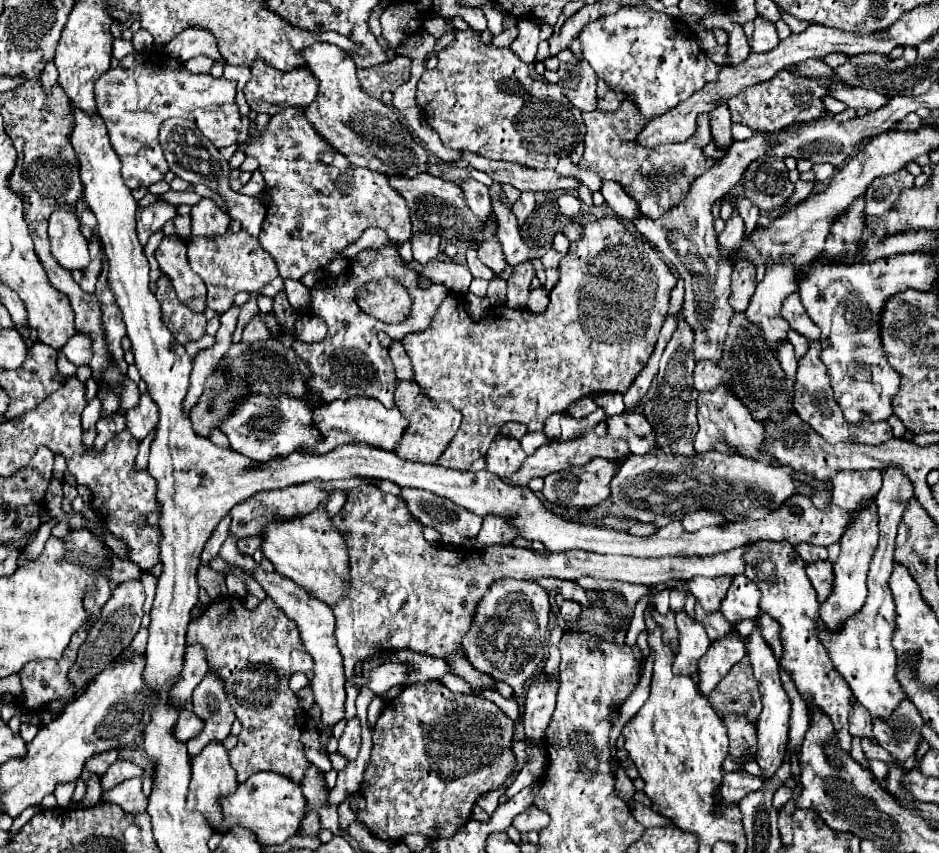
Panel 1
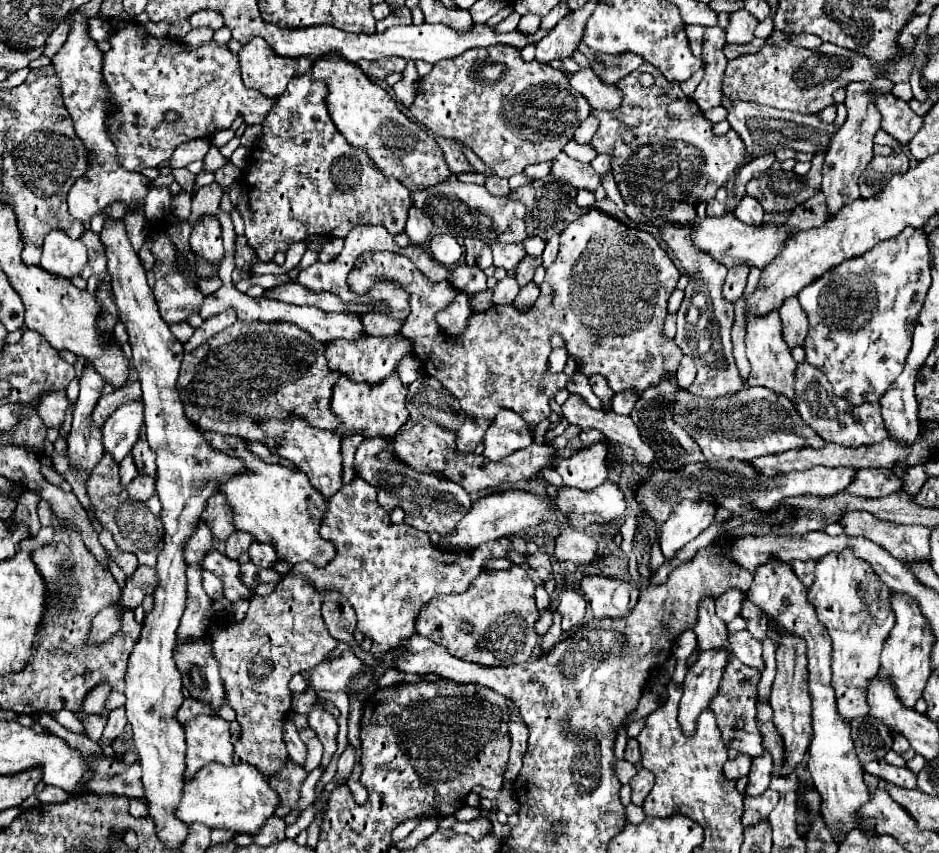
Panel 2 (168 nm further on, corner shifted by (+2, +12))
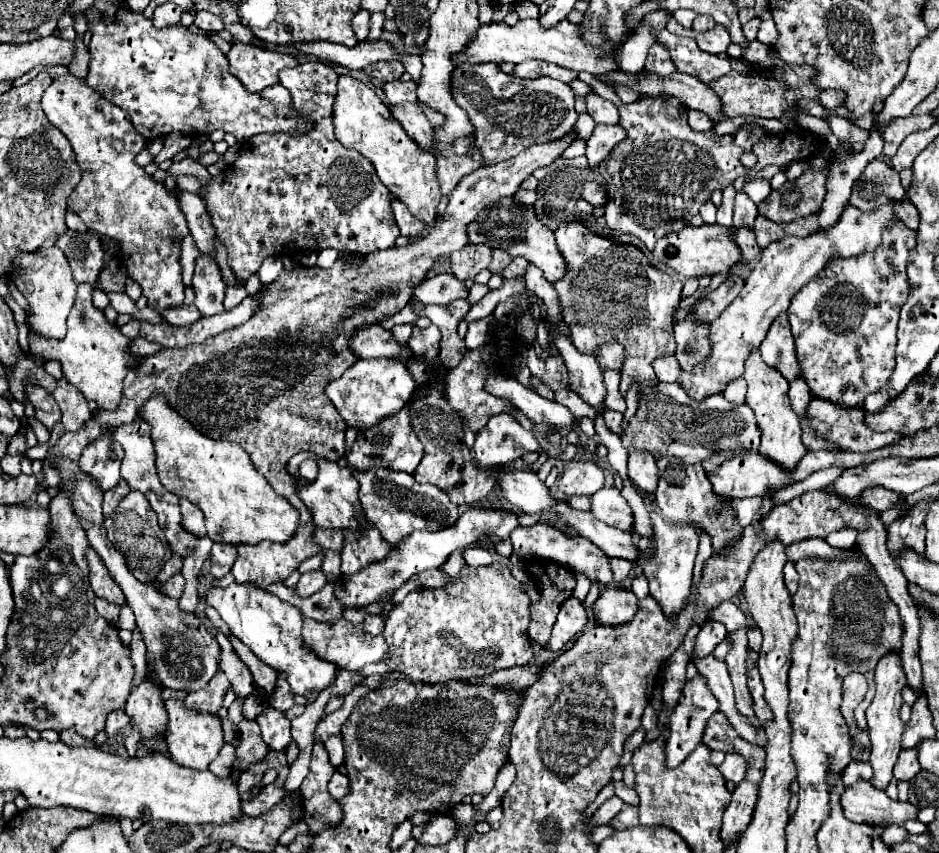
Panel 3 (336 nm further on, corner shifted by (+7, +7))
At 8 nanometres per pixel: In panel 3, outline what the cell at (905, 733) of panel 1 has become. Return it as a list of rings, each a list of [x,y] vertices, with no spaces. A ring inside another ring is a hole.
[[[914,747],[912,749],[902,749],[900,757],[896,761],[896,767],[894,767],[894,777],[898,781],[910,781],[918,771],[920,771],[918,751]]]

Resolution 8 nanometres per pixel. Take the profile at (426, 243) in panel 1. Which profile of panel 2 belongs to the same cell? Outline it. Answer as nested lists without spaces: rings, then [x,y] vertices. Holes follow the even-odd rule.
[[[415,206],[409,208],[409,218],[407,218],[407,224],[405,224],[405,232],[411,238],[413,246],[421,246],[429,238],[431,226],[433,224],[423,210],[419,210]]]

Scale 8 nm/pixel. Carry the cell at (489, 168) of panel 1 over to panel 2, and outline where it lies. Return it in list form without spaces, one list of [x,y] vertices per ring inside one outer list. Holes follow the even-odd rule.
[[[561,152],[553,160],[551,174],[559,180],[565,180],[565,182],[573,184],[575,188],[585,188],[589,192],[595,192],[601,184],[601,176],[591,168],[591,164],[577,162],[577,160],[569,158],[565,152]]]

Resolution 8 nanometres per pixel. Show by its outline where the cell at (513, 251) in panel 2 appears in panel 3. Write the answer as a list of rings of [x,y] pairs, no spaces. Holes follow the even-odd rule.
[[[514,257],[514,259],[512,259],[512,263],[510,263],[508,267],[504,267],[502,277],[504,277],[504,279],[510,279],[510,277],[520,277],[520,275],[524,275],[526,265],[528,265],[528,261],[526,261],[524,257]]]

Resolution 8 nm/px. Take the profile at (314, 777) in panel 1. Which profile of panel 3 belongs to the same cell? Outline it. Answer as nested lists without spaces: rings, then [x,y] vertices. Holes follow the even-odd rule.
[[[266,707],[258,715],[258,725],[260,725],[260,731],[262,731],[262,739],[274,751],[284,751],[288,747],[288,743],[292,741],[290,719],[274,707]]]

